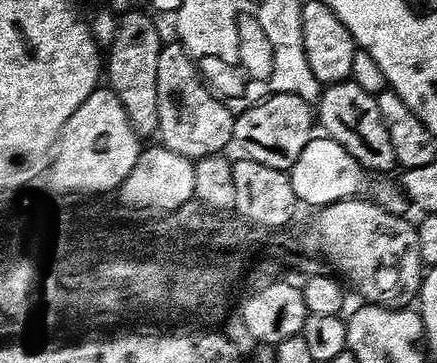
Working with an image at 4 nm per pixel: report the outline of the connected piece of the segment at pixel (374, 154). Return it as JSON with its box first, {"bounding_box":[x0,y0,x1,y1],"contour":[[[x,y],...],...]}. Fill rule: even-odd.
{"bounding_box":[317,83,397,172],"contour":[[[329,83],[322,88],[317,103],[317,123],[323,126],[322,134],[343,146],[364,172],[396,170],[397,164],[393,153],[393,141],[389,141],[389,129],[377,109],[374,95],[365,93],[361,85],[352,83]]]}

